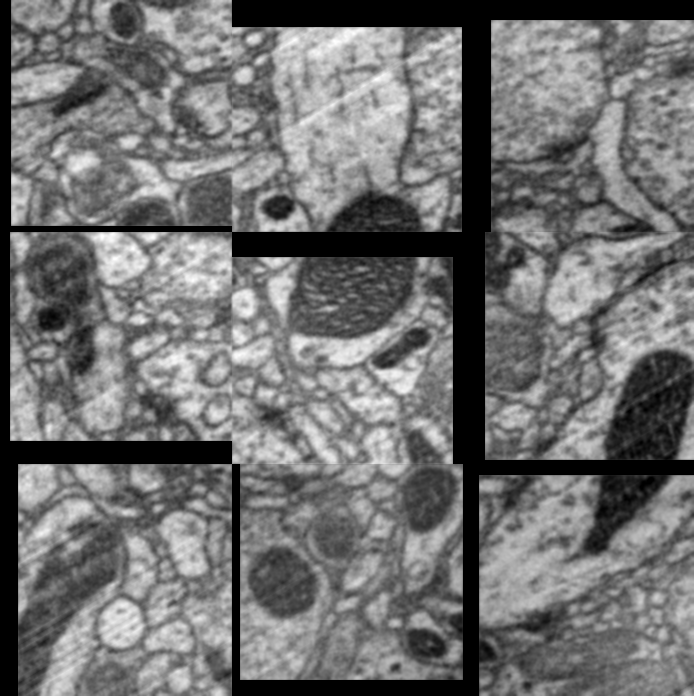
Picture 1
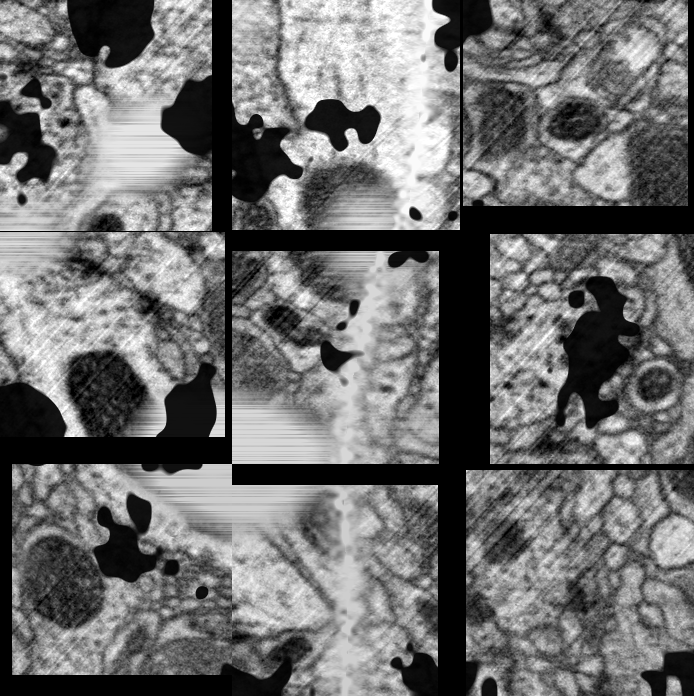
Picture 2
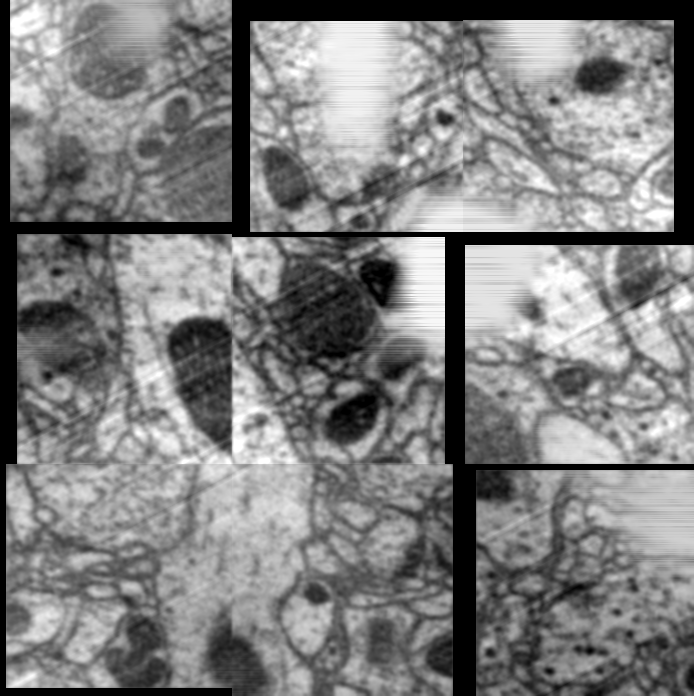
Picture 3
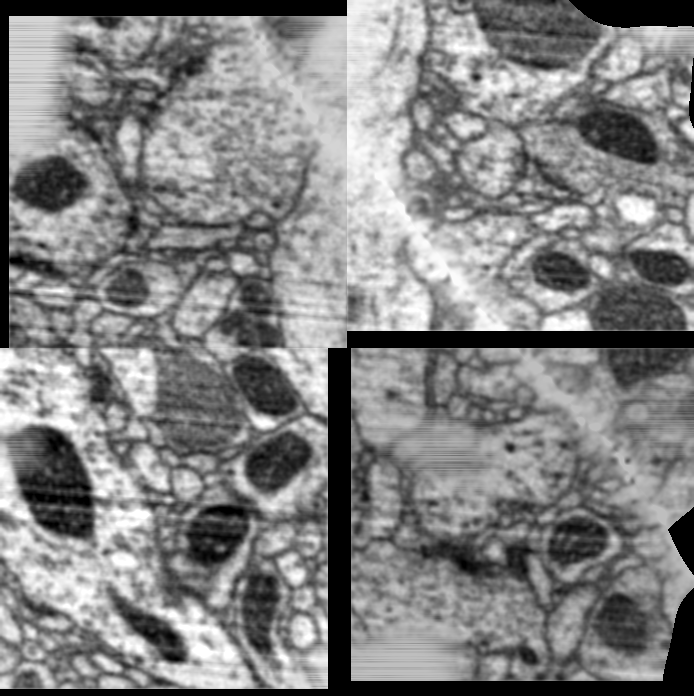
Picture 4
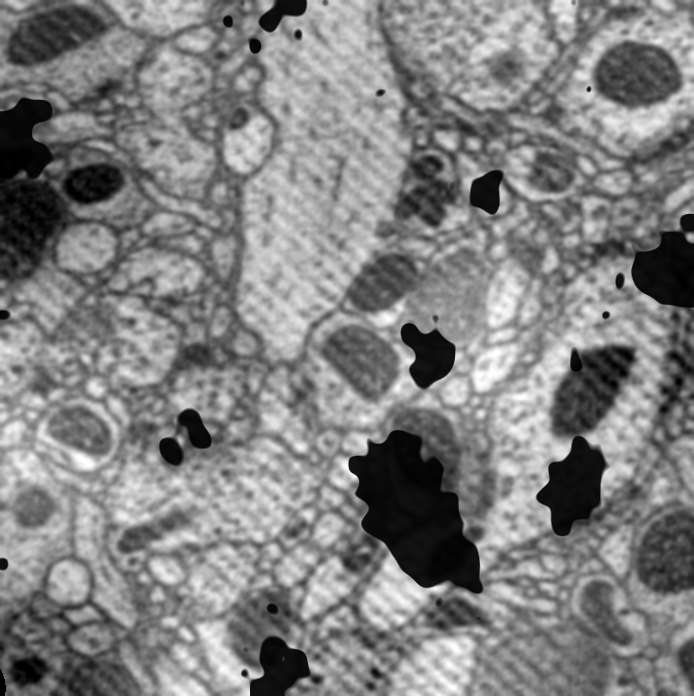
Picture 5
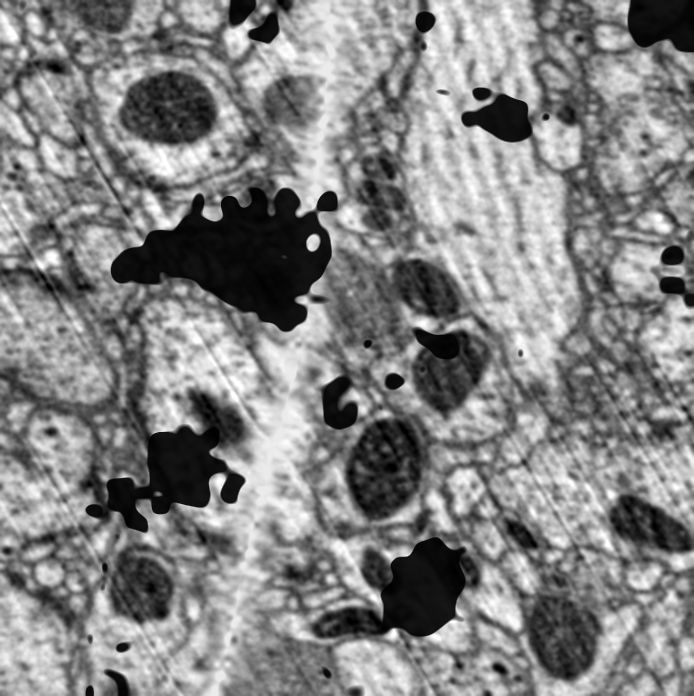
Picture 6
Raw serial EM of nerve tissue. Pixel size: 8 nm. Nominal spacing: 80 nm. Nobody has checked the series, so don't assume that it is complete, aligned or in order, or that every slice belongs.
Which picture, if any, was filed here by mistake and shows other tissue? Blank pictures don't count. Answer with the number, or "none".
none

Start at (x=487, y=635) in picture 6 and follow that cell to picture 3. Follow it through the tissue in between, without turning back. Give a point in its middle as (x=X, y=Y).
(x=636, y=390)

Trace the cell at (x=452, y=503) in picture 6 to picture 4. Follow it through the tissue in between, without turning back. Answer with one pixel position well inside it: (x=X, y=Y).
(x=292, y=566)

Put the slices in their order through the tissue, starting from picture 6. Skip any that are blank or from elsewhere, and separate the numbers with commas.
6, 5, 4, 3, 2, 1

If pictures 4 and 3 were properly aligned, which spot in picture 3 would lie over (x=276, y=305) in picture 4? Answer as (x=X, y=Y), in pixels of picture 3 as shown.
(x=162, y=633)

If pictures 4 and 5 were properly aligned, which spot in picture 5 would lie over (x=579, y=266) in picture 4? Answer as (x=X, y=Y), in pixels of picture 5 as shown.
(x=76, y=174)

